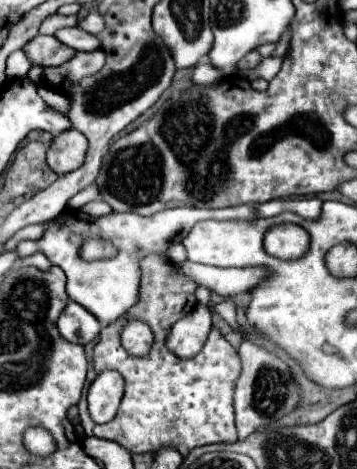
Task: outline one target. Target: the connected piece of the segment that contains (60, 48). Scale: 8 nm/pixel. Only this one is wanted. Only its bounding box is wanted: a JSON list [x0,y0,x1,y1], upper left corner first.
[23,36,75,66]

